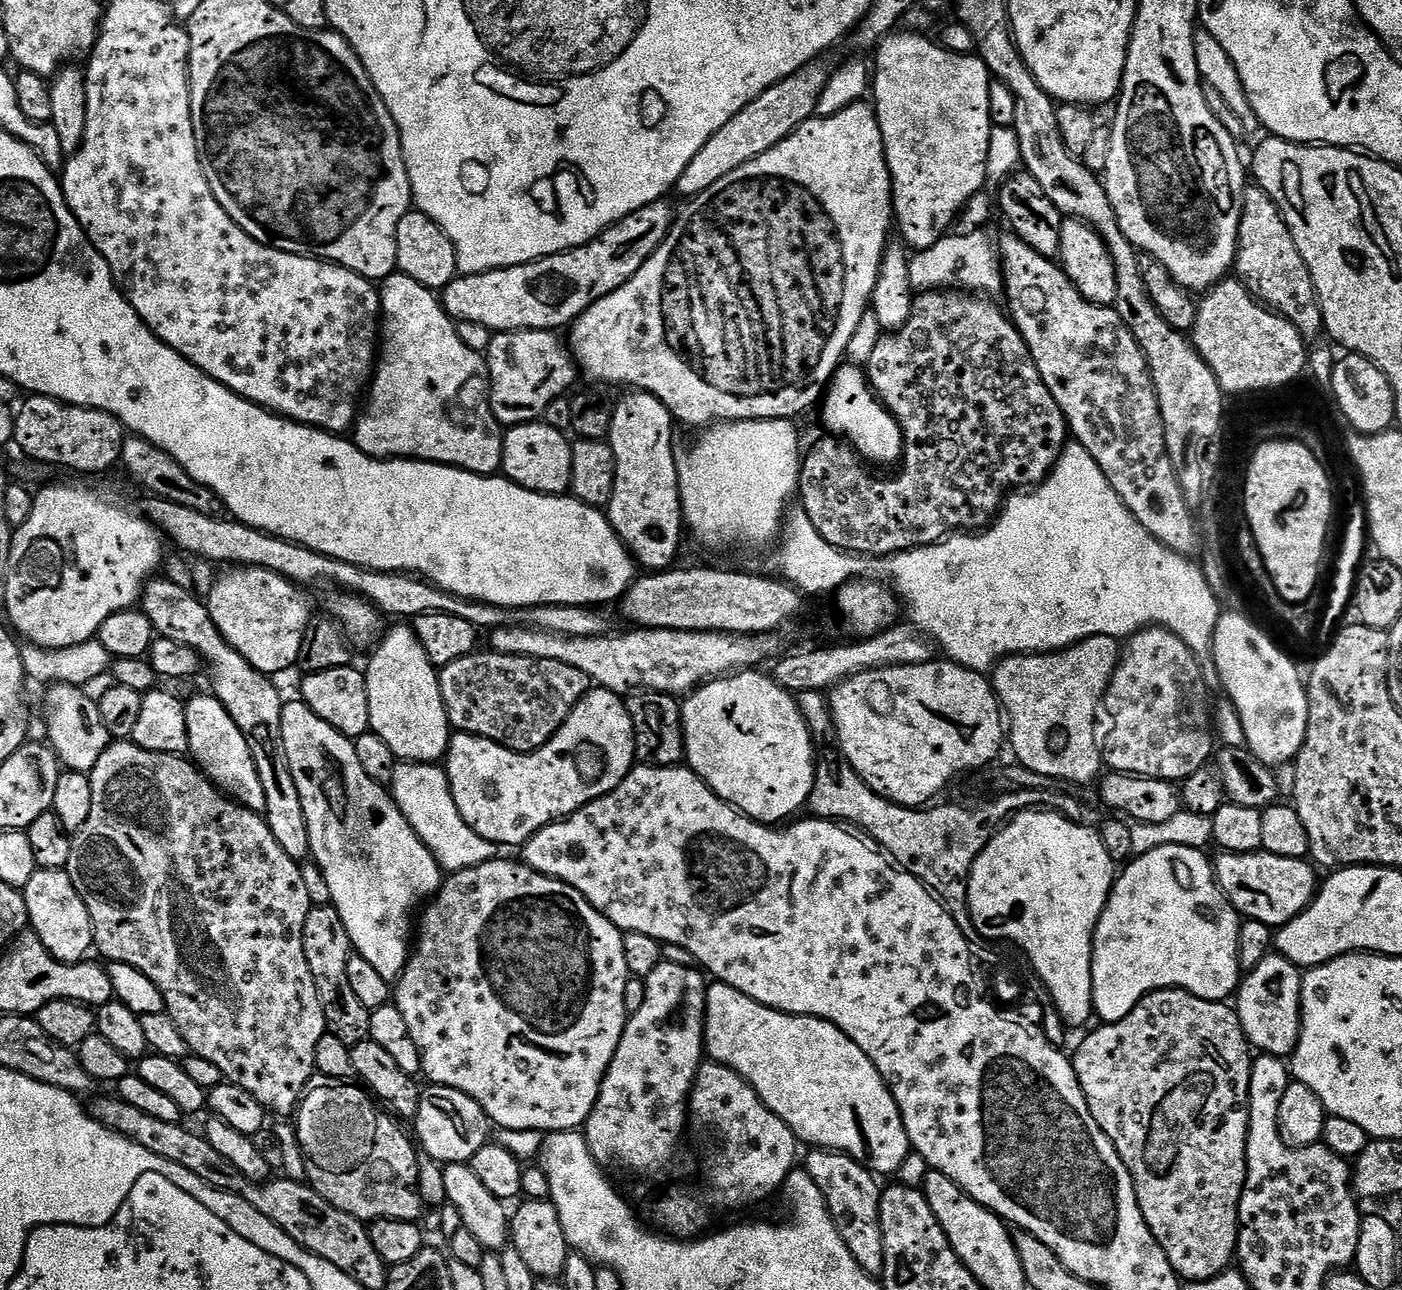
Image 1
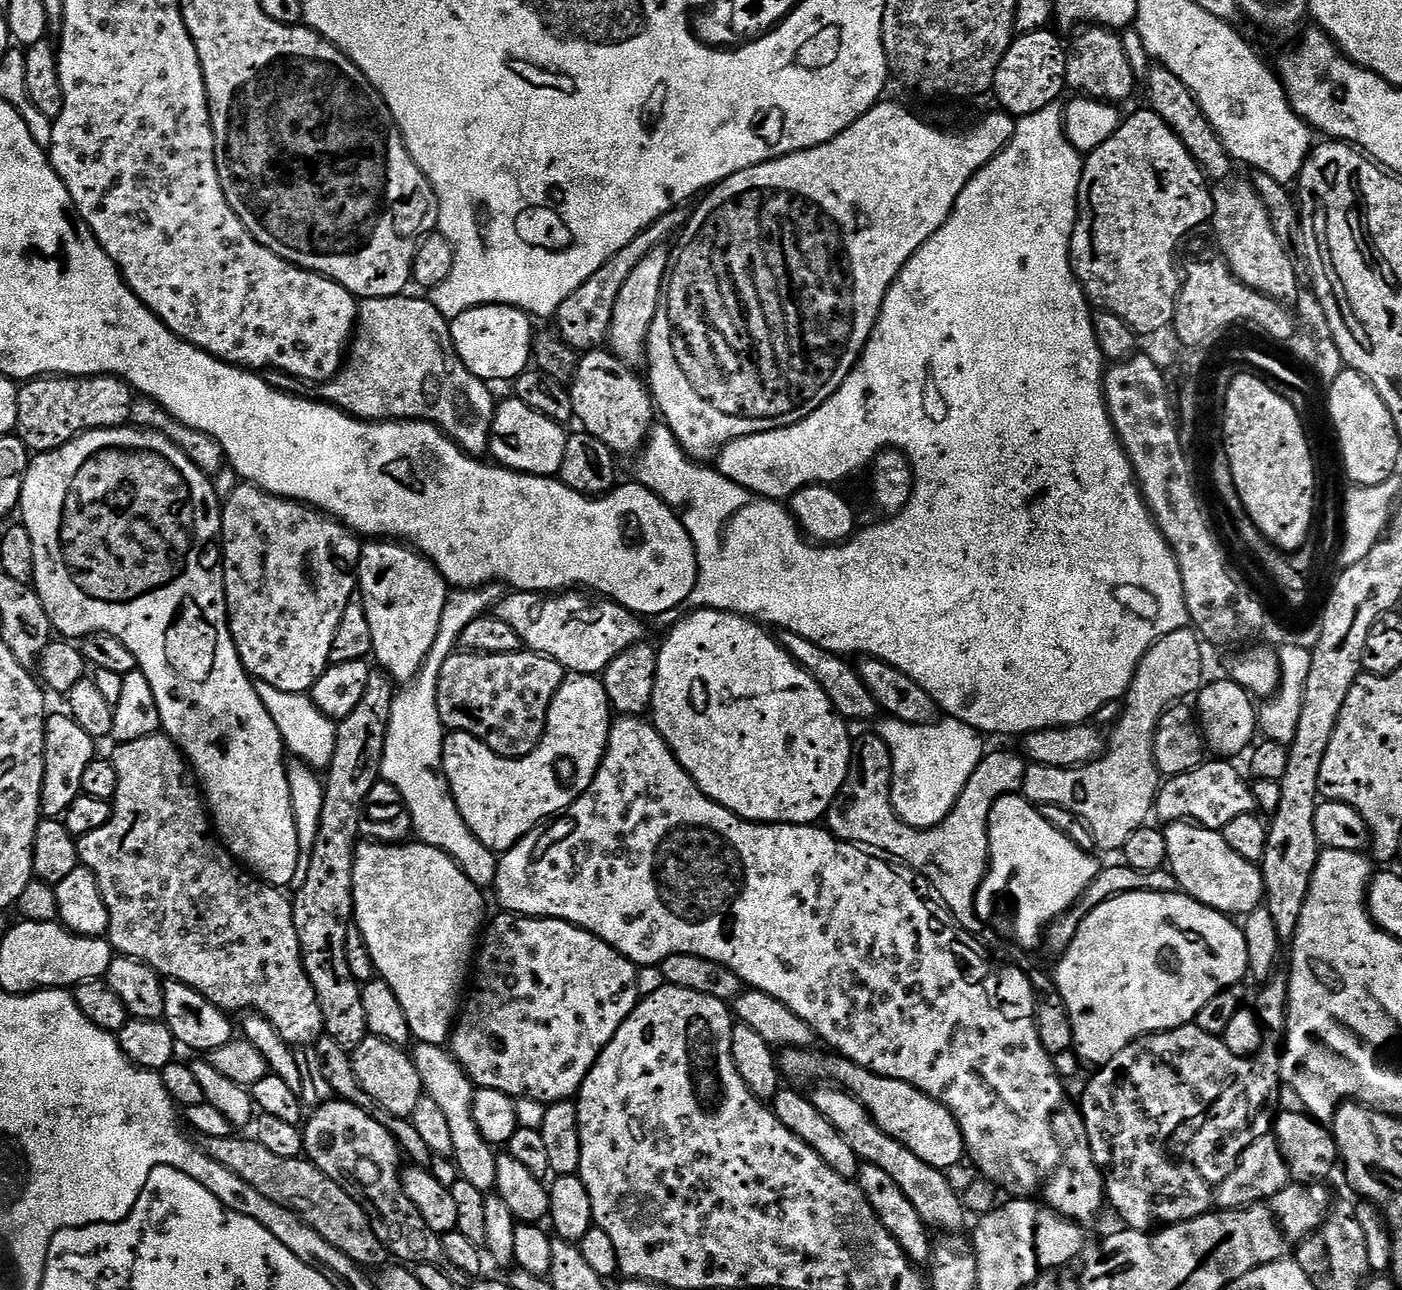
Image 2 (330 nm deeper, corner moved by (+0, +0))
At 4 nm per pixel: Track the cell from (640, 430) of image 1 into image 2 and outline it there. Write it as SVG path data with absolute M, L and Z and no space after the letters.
M588 350L579 357L576 373L570 381L572 393L572 414L577 421L581 420L583 431L598 438L613 454L620 452L639 453L645 447L648 433L654 425L654 401L645 381L623 360L618 359L611 350Z

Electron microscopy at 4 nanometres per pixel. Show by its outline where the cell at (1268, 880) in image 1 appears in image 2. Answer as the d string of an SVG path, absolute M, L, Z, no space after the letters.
M1178 820L1169 823L1163 829L1166 838L1166 854L1168 855L1167 871L1175 878L1179 891L1186 896L1192 896L1198 902L1205 904L1207 908L1213 908L1233 918L1243 918L1248 913L1265 903L1264 874L1253 861L1242 858L1226 842L1223 831L1215 828L1201 828L1195 822Z

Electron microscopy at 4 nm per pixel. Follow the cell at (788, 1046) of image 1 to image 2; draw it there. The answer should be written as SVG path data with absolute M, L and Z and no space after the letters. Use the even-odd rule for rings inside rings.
M788 1046L779 1053L781 1073L792 1080L816 1080L812 1082L835 1081L852 1096L858 1098L866 1106L875 1122L890 1138L902 1142L922 1162L941 1170L949 1170L966 1156L962 1130L952 1116L952 1111L942 1106L934 1098L920 1092L901 1080L879 1076L868 1068L858 1066L852 1060L845 1060L836 1054L823 1056L820 1052L812 1052L808 1046ZM784 1052L784 1053L783 1053ZM833 1076L833 1078L831 1077ZM836 1079L836 1080L835 1080Z

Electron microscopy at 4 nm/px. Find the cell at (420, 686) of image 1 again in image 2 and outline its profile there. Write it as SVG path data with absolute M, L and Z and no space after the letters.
M368 542L361 547L358 592L364 598L366 618L370 621L372 656L393 681L411 682L419 674L420 667L430 654L430 646L434 646L438 638L438 626L442 622L442 610L448 601L449 591L450 585L441 572L411 547L400 542Z

